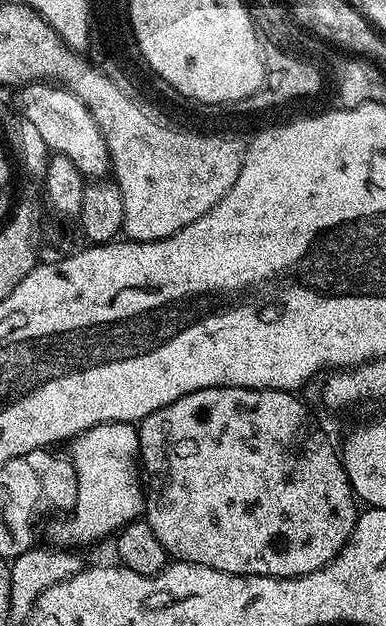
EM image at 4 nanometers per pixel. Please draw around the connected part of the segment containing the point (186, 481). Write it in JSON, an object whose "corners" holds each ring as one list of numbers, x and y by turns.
{"corners":[[209,387,188,393,188,397,180,397,180,401,172,401,172,405,164,405,164,409,156,409,156,413,148,413,142,422,137,424,138,428,138,454,140,456,140,467,144,472,144,522,156,533,160,540,160,545,164,545,167,556,171,560,179,563,195,563,204,565,208,569,220,569,224,573,233,575,263,575,273,579,291,579,312,573,324,565,328,565,344,549,348,537,354,532,354,526,360,514,359,504,356,502,356,496,353,489,350,488,348,473,342,468,342,457,337,446,330,444,330,439,324,432,318,428,316,420,310,416,310,411,304,404,298,400,297,394,288,391,273,391,272,389,252,389,251,387]]}

